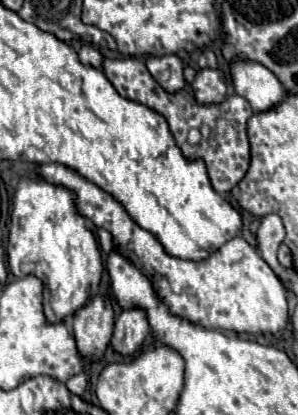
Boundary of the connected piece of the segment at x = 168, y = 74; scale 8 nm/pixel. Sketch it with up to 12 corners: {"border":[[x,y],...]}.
{"border":[[177,55],[149,57],[147,69],[165,91],[185,89]]}

